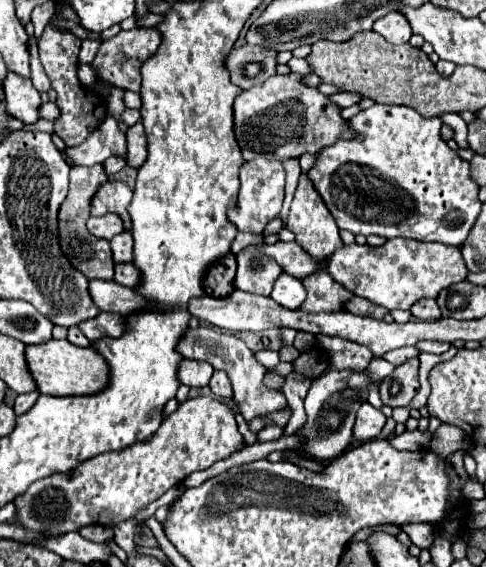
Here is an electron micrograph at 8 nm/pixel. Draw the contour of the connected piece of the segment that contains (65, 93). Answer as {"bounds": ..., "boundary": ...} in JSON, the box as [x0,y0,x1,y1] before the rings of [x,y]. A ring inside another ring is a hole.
{"bounds":[39,23,107,145],"boundary":[[[47,23],[41,39],[39,39],[39,57],[45,67],[47,77],[51,79],[53,89],[57,91],[57,107],[59,107],[59,117],[55,119],[53,127],[55,133],[67,143],[67,145],[79,145],[83,143],[91,131],[95,131],[107,117],[107,103],[101,95],[95,91],[89,91],[81,85],[77,77],[79,69],[79,49],[81,49],[81,39],[73,35],[71,31],[61,31]]]}

